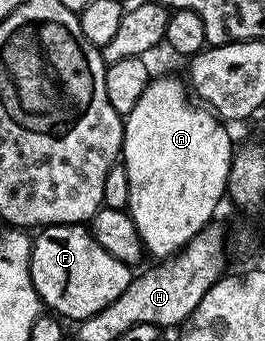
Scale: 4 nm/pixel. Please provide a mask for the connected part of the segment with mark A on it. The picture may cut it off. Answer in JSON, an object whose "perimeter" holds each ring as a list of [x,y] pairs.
{"perimeter":[[[176,77],[149,80],[146,91],[142,91],[142,99],[134,103],[134,111],[123,118],[122,164],[130,183],[130,199],[126,212],[136,224],[141,246],[147,252],[149,249],[156,259],[173,257],[186,243],[190,243],[190,239],[194,239],[194,235],[198,235],[198,231],[202,231],[204,225],[215,218],[212,216],[215,215],[220,200],[223,202],[226,197],[234,148],[234,140],[223,129],[225,126],[221,118],[193,100],[189,86],[181,81]]]}

